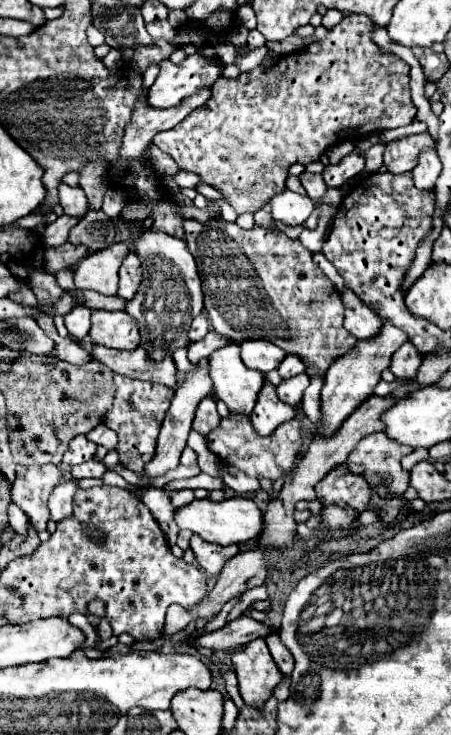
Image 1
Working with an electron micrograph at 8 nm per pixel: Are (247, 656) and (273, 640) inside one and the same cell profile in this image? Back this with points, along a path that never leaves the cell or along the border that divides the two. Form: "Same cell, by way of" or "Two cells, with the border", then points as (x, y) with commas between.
Two cells, with the border (266, 639), (268, 649), (271, 651), (271, 656), (273, 657), (273, 660), (275, 661), (277, 668), (279, 668), (281, 674), (283, 675)

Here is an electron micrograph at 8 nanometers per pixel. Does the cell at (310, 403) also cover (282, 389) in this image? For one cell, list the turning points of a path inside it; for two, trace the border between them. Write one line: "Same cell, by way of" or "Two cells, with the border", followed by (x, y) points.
Two cells, with the border (299, 406), (303, 397), (303, 392), (307, 389), (307, 386), (309, 386), (310, 384), (310, 377)

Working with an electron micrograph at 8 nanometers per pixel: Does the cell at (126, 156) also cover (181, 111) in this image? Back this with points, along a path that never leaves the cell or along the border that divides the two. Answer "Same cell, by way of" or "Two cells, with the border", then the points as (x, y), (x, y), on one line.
Same cell, by way of (156, 121)

